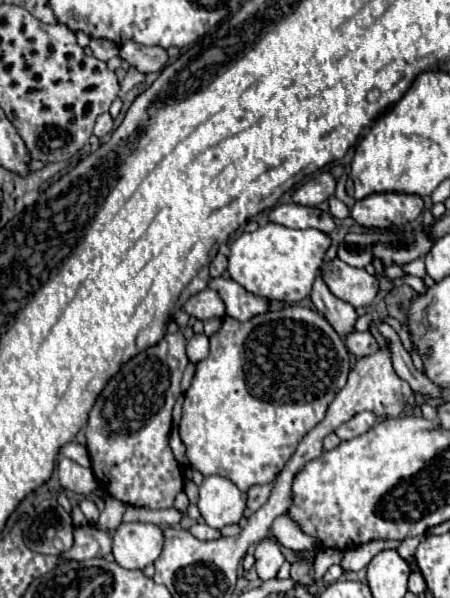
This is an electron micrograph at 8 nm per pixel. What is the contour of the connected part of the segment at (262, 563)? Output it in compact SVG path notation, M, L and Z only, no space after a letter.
M265 539L263 543L257 545L257 549L255 549L255 559L257 559L257 561L255 561L255 569L257 569L259 577L261 577L261 581L275 579L277 571L279 571L281 565L285 563L285 557L281 555L279 547L277 547L273 541L269 541L269 539Z

